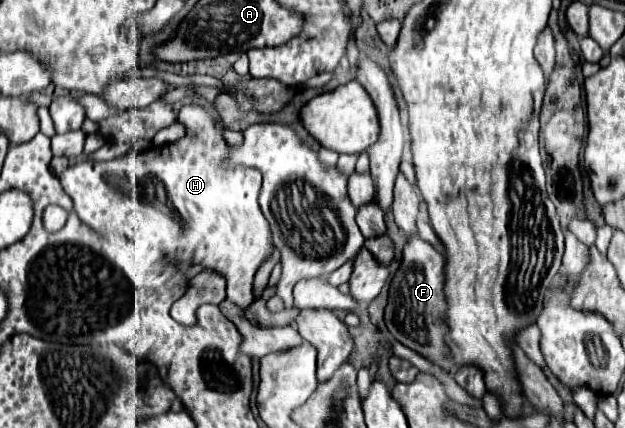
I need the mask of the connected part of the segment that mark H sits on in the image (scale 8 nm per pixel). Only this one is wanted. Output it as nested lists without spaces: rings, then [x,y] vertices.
[[[184,104],[178,112],[178,122],[186,128],[184,138],[166,146],[156,146],[154,150],[132,150],[126,156],[108,162],[82,160],[68,166],[68,170],[58,176],[60,184],[74,200],[74,210],[80,220],[98,234],[124,232],[124,236],[128,236],[126,232],[132,232],[134,224],[166,224],[166,238],[160,244],[164,258],[176,264],[202,264],[202,268],[224,274],[226,298],[246,310],[250,304],[254,274],[274,248],[270,224],[258,206],[262,174],[256,168],[222,166],[222,162],[226,162],[226,154],[230,154],[230,148],[222,136],[222,130],[216,126],[214,116],[204,106]]]

